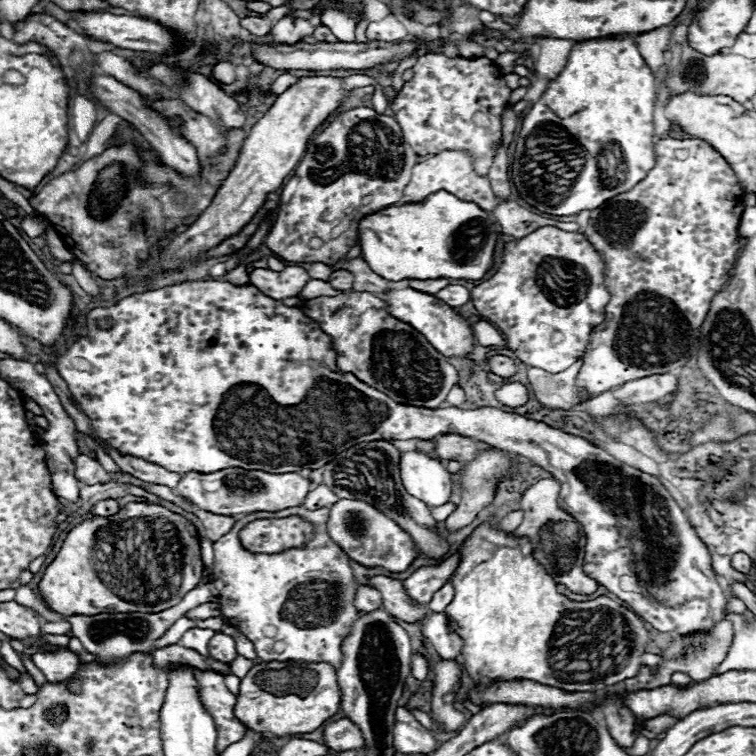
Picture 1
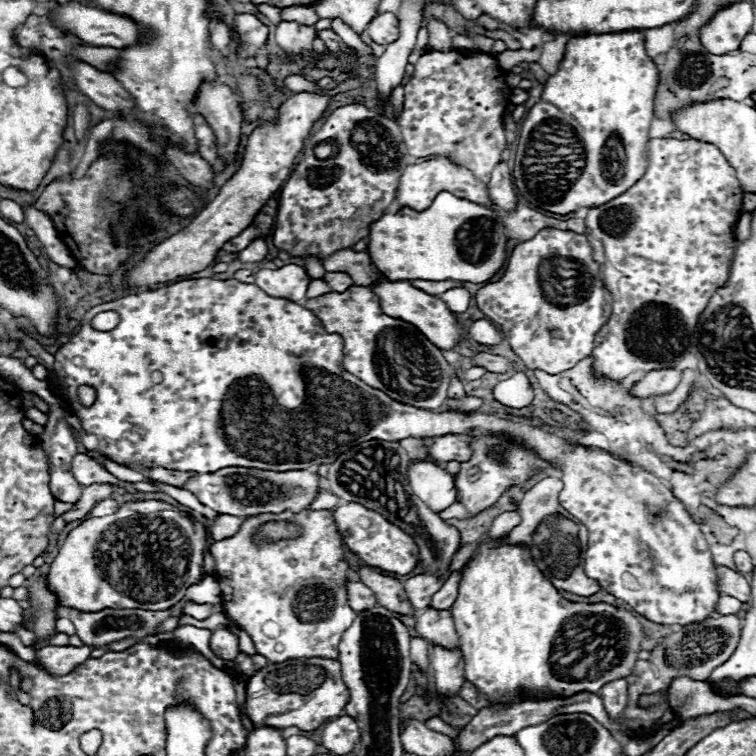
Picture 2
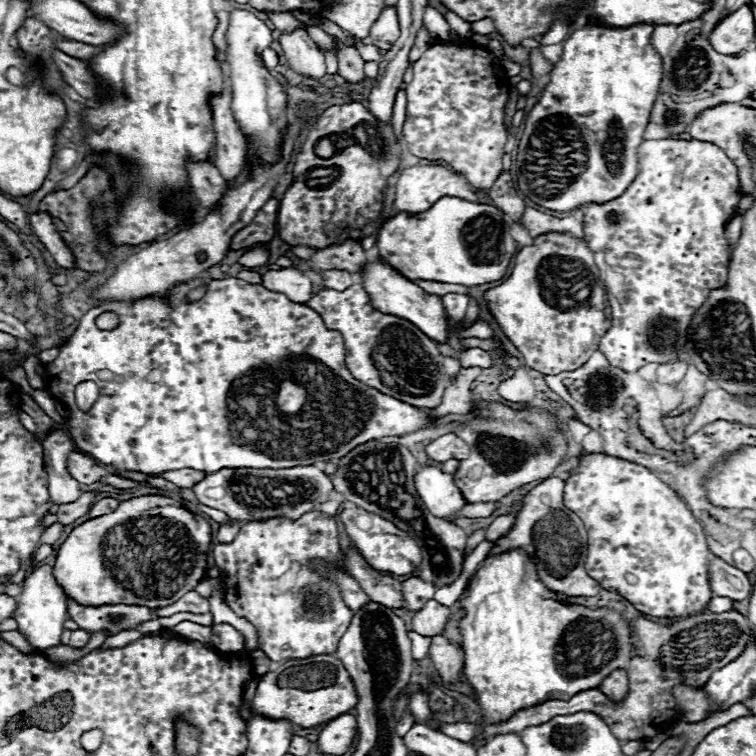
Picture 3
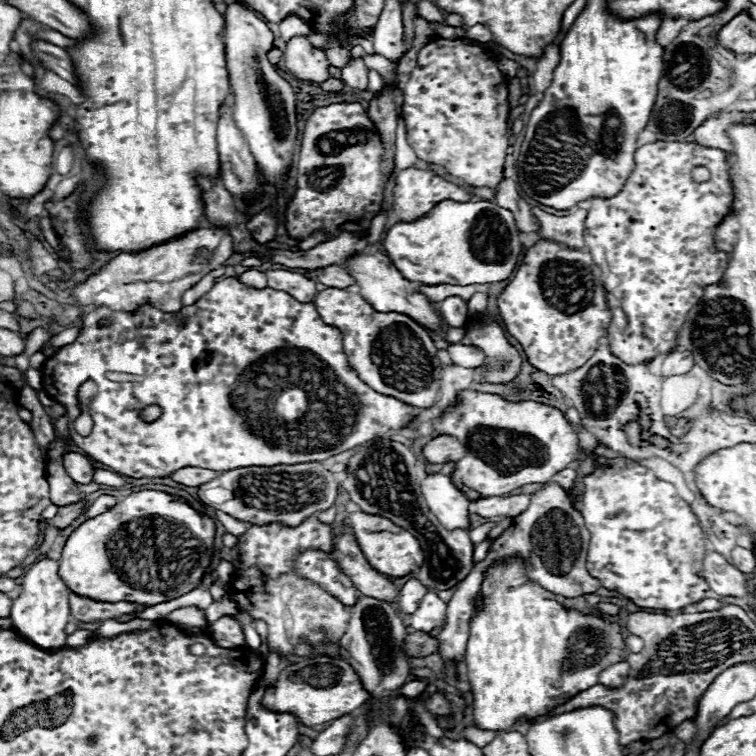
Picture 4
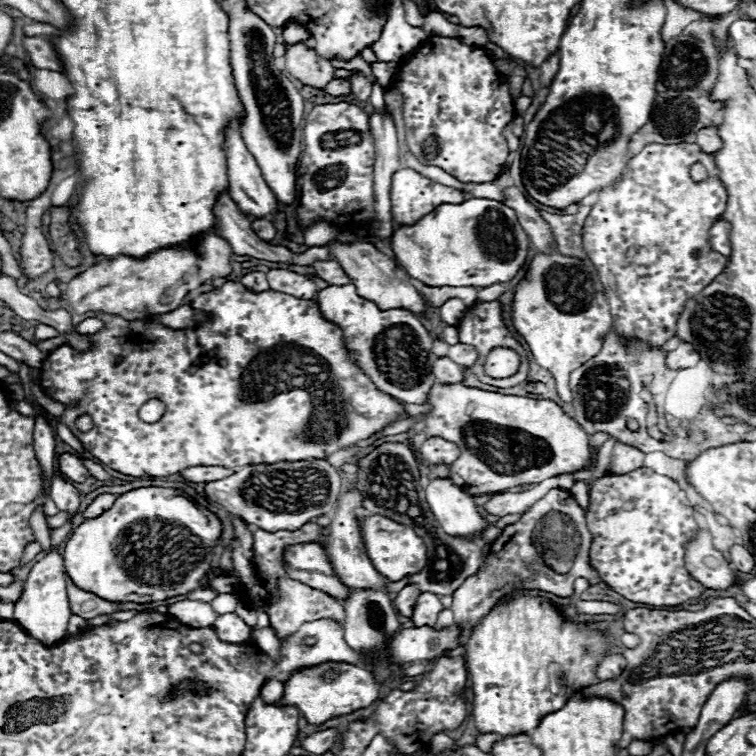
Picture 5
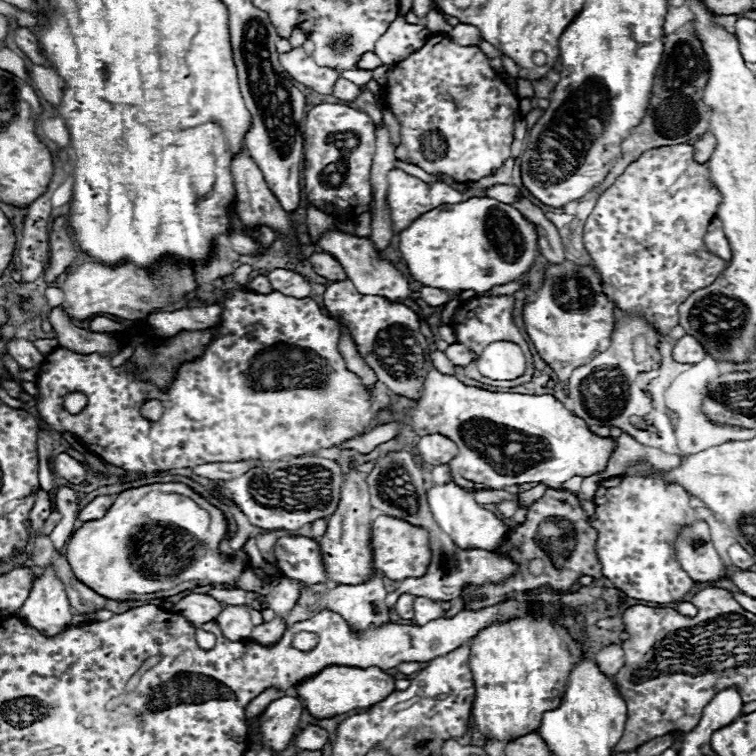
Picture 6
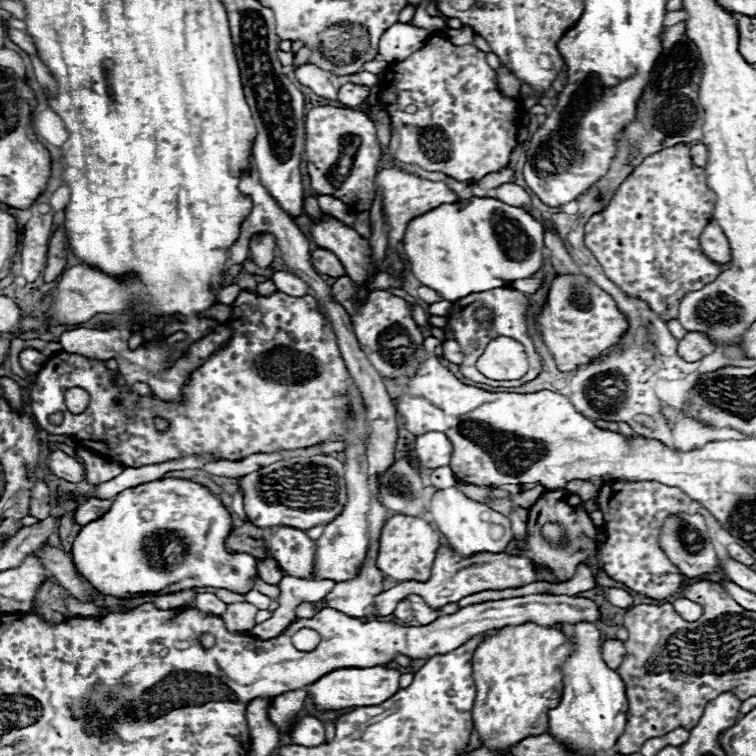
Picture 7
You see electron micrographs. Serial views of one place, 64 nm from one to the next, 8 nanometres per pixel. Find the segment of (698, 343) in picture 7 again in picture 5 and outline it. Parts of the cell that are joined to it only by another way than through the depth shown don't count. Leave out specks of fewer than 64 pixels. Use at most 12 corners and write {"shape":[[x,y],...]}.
{"shape":[[680,342],[666,354],[670,370],[692,368],[700,362],[692,344]]}

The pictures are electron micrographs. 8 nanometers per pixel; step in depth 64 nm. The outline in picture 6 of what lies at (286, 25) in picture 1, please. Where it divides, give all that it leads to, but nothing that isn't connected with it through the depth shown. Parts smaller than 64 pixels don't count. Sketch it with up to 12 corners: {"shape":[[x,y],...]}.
{"shape":[[304,48],[280,56],[284,70],[320,94],[332,94],[334,68],[318,66]]}

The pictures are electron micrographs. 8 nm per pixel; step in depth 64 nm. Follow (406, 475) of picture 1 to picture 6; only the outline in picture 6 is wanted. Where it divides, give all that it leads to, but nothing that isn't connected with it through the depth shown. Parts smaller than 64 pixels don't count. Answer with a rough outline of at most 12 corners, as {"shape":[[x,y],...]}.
{"shape":[[454,482],[428,490],[434,520],[462,548],[494,552],[508,526]]}

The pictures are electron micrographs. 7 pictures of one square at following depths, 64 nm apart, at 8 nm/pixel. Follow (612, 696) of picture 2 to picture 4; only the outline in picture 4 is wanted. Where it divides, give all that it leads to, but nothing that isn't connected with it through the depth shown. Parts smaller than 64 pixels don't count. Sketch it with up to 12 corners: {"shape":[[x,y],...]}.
{"shape":[[626,662],[606,668],[600,684],[616,690],[626,682]]}

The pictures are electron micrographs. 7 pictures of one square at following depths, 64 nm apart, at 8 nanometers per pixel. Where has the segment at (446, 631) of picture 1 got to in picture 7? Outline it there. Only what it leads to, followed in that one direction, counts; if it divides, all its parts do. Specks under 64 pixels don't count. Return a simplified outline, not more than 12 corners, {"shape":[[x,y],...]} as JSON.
{"shape":[[410,594],[414,620],[426,624],[440,616],[418,594]]}

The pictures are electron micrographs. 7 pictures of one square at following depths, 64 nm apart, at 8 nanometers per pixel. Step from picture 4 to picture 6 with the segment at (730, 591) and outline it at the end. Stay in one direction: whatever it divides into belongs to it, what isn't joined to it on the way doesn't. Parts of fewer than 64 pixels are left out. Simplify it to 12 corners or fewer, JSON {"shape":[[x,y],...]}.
{"shape":[[706,522],[676,540],[676,558],[694,582],[730,576],[712,546]]}

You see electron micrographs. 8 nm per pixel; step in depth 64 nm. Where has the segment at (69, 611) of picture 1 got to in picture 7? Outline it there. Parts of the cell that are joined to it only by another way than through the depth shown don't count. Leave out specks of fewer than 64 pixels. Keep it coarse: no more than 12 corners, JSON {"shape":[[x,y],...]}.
{"shape":[[190,480],[120,492],[70,554],[104,596],[246,594],[256,558]]}

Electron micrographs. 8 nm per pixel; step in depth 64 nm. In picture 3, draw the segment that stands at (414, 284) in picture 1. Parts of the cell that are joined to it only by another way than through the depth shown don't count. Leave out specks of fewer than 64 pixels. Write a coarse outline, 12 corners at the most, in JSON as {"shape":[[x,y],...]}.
{"shape":[[414,282],[428,294],[444,296],[448,292],[466,292],[466,286],[444,282]]}

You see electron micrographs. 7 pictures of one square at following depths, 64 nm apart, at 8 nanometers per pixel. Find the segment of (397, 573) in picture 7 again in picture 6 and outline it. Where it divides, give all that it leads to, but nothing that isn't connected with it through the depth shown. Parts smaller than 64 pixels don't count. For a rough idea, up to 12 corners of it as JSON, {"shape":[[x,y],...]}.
{"shape":[[378,516],[374,568],[390,580],[418,578],[430,562],[428,534]]}

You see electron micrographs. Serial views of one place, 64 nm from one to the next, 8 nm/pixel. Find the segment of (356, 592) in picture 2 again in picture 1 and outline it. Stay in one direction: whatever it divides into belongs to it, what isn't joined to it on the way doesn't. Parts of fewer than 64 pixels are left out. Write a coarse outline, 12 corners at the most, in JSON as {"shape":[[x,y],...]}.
{"shape":[[358,586],[354,606],[360,612],[382,608],[382,596],[370,586]]}

